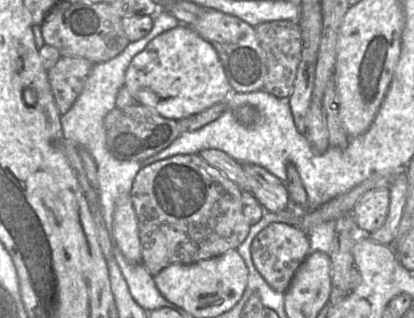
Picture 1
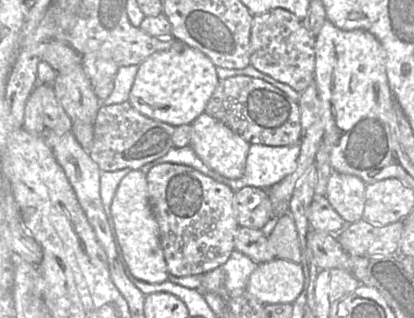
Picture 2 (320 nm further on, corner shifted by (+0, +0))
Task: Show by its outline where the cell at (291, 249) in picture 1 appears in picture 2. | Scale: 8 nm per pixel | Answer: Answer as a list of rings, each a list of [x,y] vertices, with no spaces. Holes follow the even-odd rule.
[[[239,226],[235,234],[234,247],[235,250],[248,256],[257,264],[275,258],[271,252],[267,237],[260,229]]]

